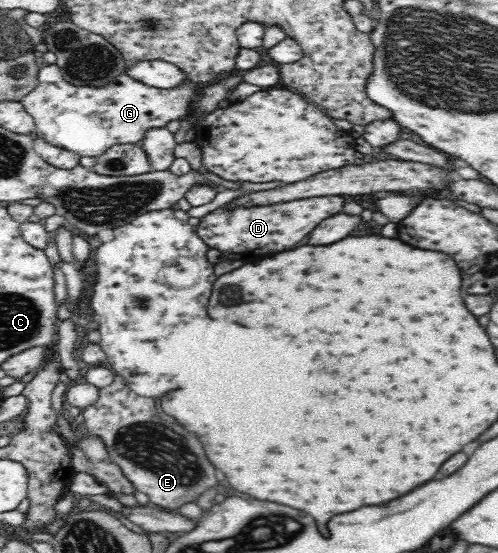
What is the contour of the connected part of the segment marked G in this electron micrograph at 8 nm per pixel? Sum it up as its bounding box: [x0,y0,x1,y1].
[21,63,200,156]

